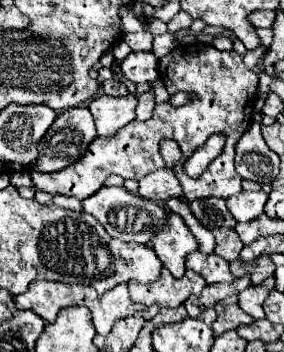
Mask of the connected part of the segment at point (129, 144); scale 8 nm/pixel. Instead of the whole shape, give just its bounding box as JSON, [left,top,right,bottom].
[29,43,259,201]

